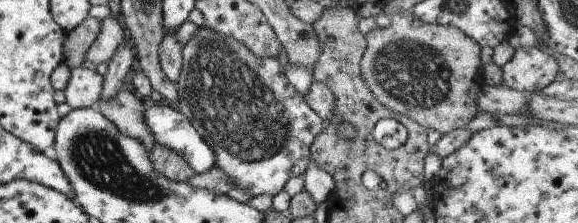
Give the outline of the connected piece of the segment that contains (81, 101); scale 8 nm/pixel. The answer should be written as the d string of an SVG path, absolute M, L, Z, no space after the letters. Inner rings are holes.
M90 67L70 68L68 83L61 91L63 102L72 110L94 107L101 93L102 81L103 77Z

